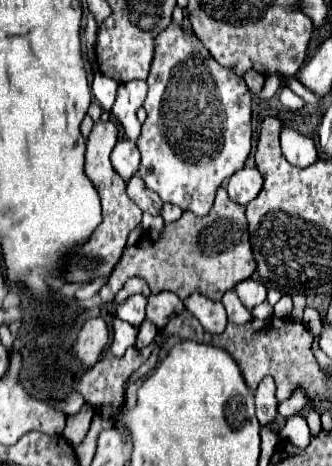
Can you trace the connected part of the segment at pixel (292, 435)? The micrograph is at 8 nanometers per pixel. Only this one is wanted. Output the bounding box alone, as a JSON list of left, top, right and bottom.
[280,414,310,446]

